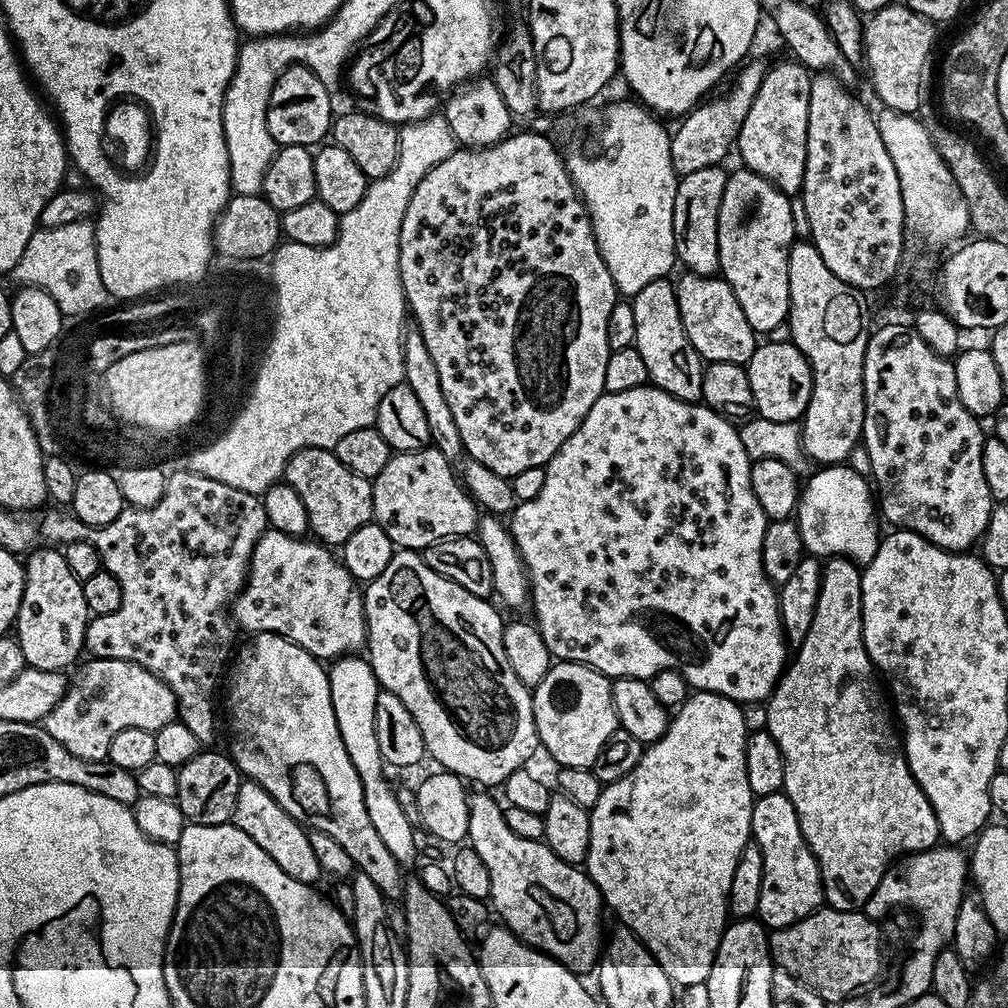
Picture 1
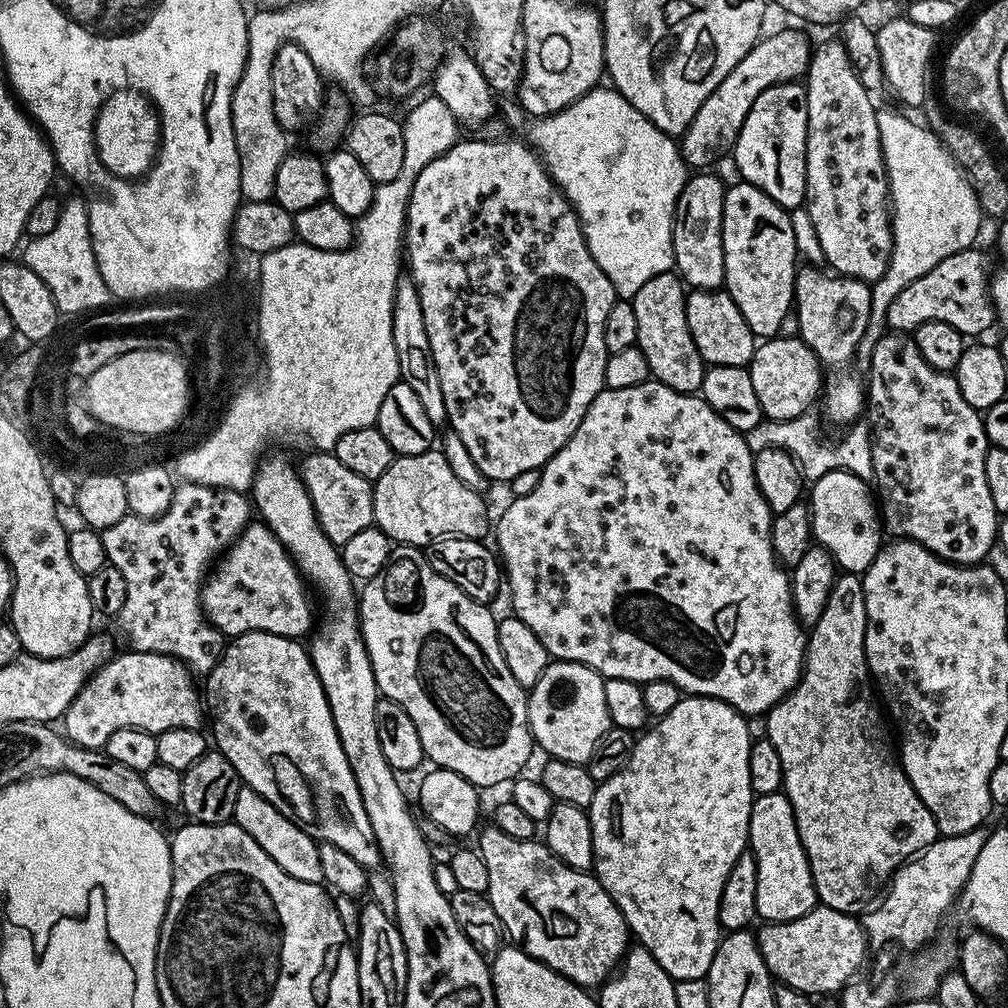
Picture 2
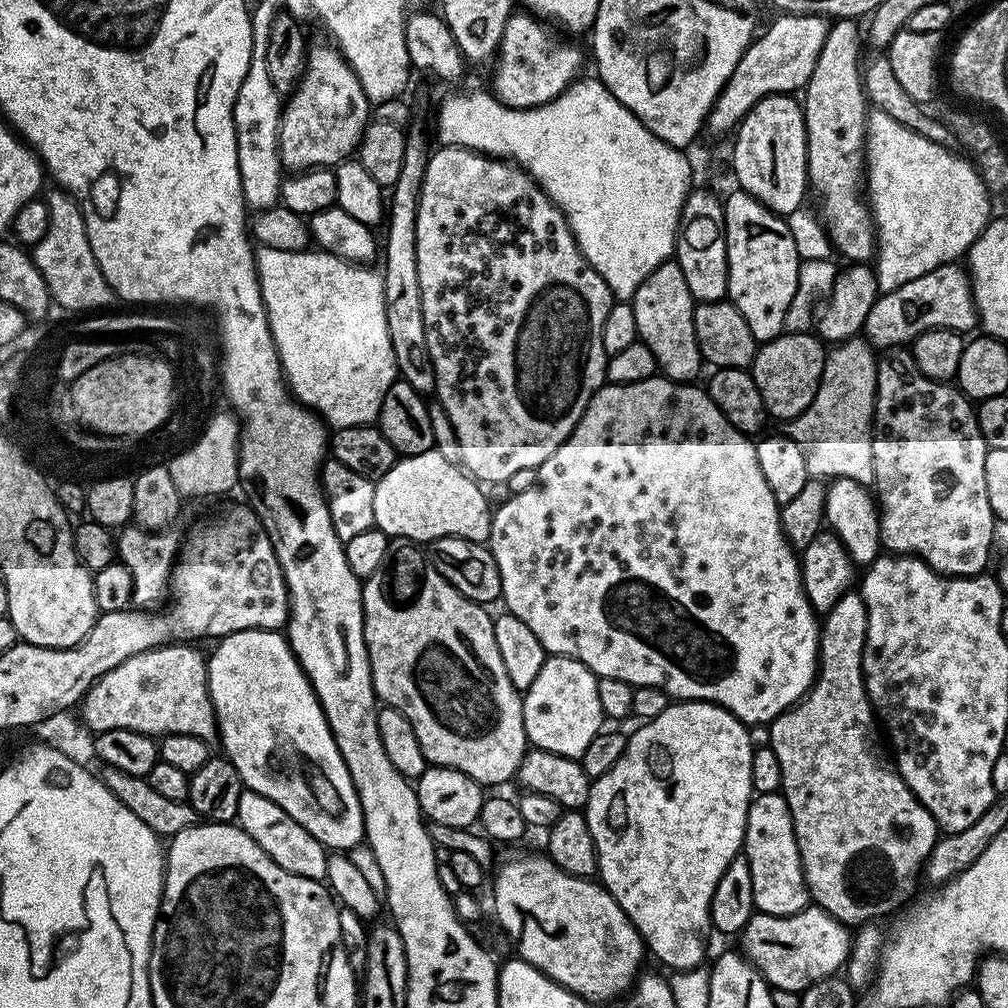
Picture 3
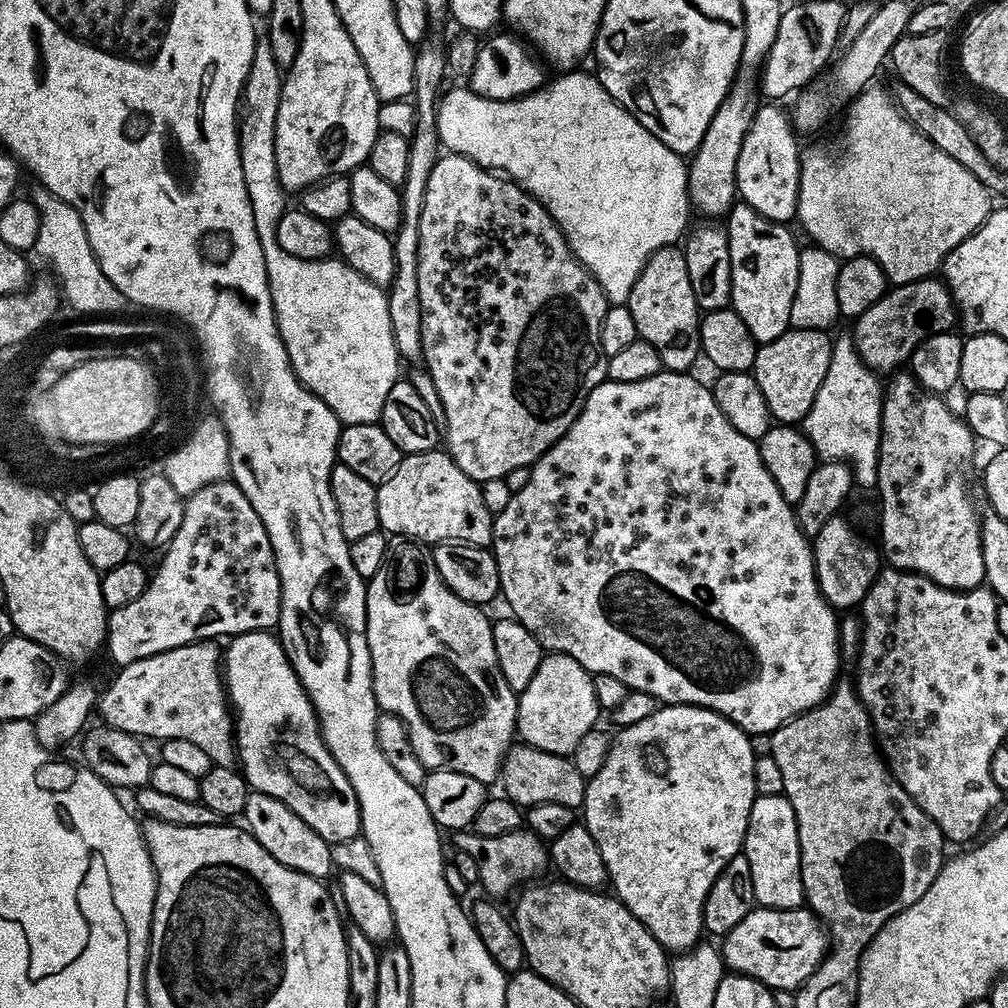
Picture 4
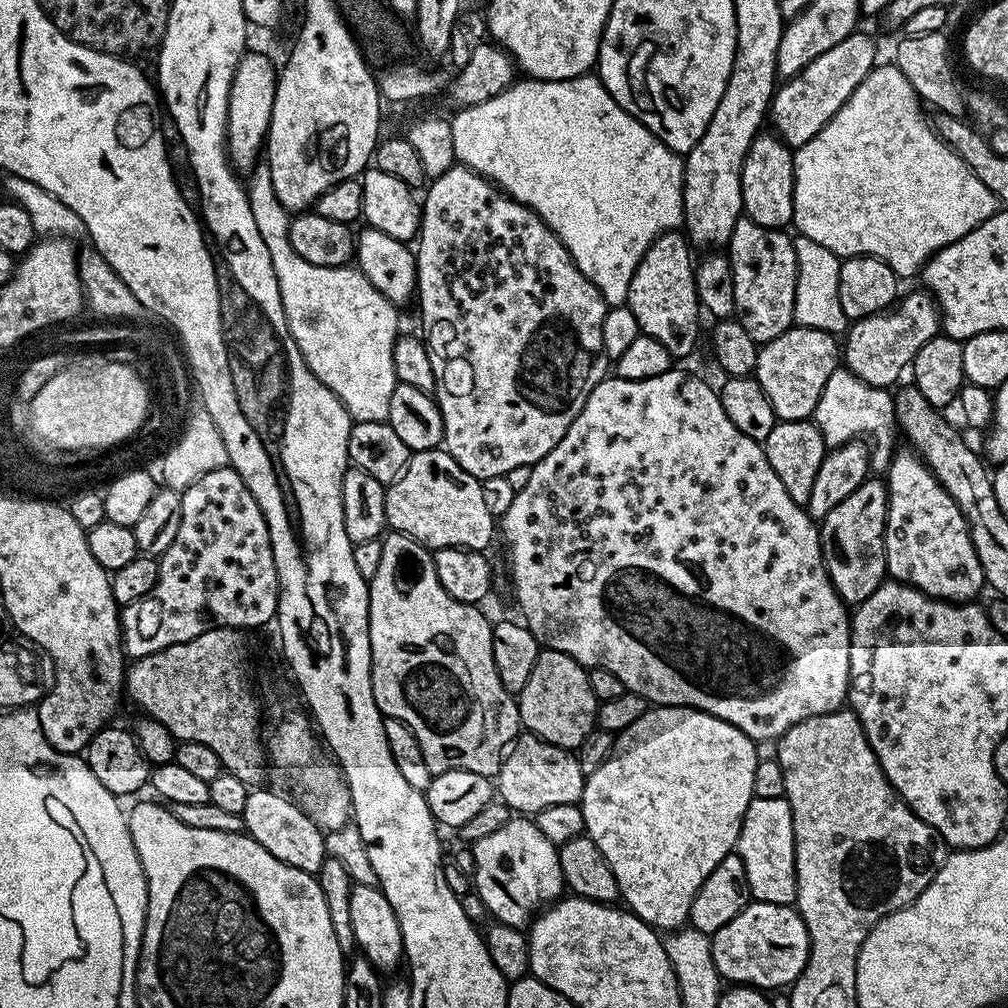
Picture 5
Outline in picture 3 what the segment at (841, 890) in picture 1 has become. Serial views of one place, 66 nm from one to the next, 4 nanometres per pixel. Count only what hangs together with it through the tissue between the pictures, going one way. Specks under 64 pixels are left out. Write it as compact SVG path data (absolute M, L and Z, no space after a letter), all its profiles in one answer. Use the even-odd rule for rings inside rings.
M849 590L834 602L834 606L823 617L820 626L820 662L816 673L816 680L809 688L808 693L798 704L793 704L788 711L783 712L777 720L773 720L767 729L767 743L778 754L778 766L782 766L782 782L780 783L784 801L790 806L790 814L794 822L794 834L798 842L798 854L802 862L804 871L804 881L808 887L808 895L811 903L817 908L826 910L835 920L841 920L846 926L863 926L869 922L879 921L879 916L884 916L887 912L892 912L895 908L900 908L908 900L908 895L912 892L912 887L916 884L916 875L921 875L922 869L928 863L928 856L934 850L938 839L938 829L936 819L918 802L918 798L906 786L904 779L900 777L897 765L892 764L884 757L884 748L880 745L882 732L878 727L878 716L874 711L868 691L864 685L864 667L862 666L862 654L864 653L864 643L866 642L866 626L868 625L868 615L864 598L859 591Z

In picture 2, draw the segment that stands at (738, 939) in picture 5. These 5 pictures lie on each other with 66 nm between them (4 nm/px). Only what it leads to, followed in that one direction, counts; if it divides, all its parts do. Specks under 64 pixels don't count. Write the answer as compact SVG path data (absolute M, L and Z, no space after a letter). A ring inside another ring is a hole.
M817 906L811 908L806 914L802 914L802 918L794 918L790 922L778 922L777 924L765 923L763 927L764 929L756 932L756 945L766 962L768 971L779 983L787 984L788 987L799 992L839 993L844 985L859 973L856 971L860 967L862 967L861 969L865 967L868 942L864 934L864 927L860 925L859 919L855 915Z

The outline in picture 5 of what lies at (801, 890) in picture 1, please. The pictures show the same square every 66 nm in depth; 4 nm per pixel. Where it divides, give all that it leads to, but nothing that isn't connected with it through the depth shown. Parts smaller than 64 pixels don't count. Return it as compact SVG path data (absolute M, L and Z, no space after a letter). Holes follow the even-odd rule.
M784 796L752 799L742 818L734 852L742 858L742 866L746 866L748 891L752 900L795 905L796 847L792 811Z

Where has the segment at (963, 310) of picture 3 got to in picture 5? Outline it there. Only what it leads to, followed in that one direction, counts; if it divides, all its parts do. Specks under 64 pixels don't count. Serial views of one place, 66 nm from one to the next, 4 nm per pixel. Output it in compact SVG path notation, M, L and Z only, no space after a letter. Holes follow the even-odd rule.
M927 290L919 291L909 296L901 295L898 303L887 310L876 310L851 321L842 340L842 364L870 387L891 389L891 384L903 372L905 375L918 350L922 350L922 346L941 331L936 299Z

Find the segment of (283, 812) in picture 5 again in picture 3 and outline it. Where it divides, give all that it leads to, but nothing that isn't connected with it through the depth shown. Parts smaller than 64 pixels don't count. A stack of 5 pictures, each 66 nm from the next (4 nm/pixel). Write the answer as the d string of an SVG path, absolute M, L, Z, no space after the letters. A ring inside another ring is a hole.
M246 790L242 794L242 798L238 798L238 814L235 823L247 836L254 838L254 842L258 842L258 846L262 846L262 850L266 850L270 859L278 862L278 866L282 866L302 878L326 881L329 853L324 845L319 844L306 830L302 830L302 826L298 822L294 822L294 818L290 818L290 814L286 814L286 810L282 810L282 806L270 802L270 798L262 798L262 794Z

